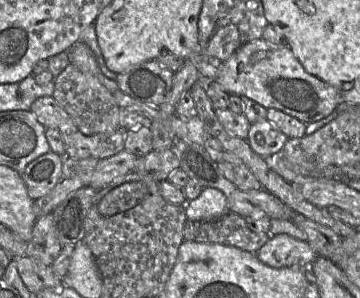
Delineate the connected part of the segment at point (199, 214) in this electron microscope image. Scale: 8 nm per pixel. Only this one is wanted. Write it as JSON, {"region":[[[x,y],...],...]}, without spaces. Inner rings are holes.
{"region":[[[203,188],[200,195],[187,201],[185,213],[188,221],[204,221],[219,218],[229,211],[224,193],[216,188]]]}

